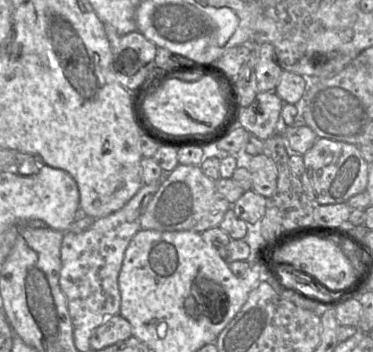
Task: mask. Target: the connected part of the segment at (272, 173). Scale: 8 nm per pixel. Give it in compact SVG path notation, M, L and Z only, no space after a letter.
M267 154L255 156L234 155L245 164L252 175L252 190L271 200L277 188L278 172L275 163Z

